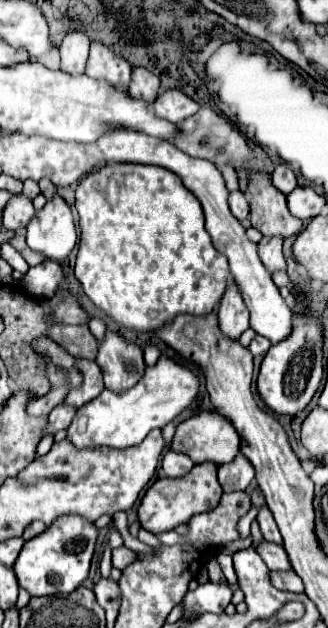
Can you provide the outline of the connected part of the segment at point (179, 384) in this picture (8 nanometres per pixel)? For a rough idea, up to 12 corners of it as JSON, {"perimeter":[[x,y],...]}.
{"perimeter":[[160,357],[116,395],[80,407],[76,449],[138,445],[198,395],[198,377]]}

